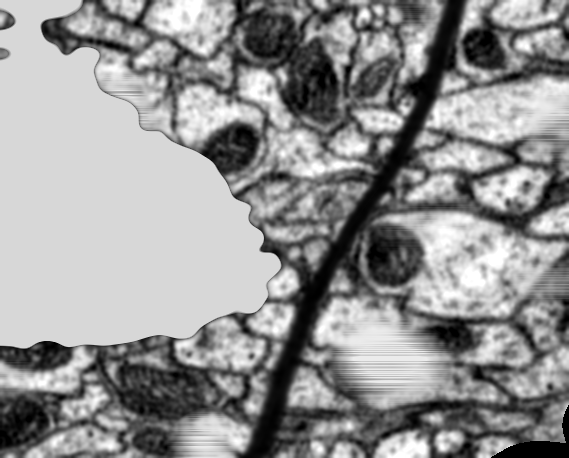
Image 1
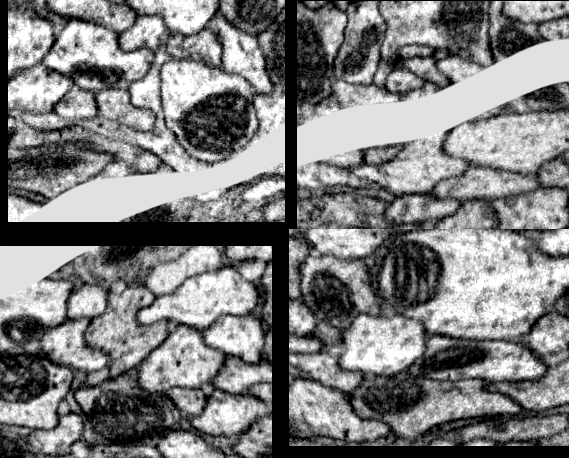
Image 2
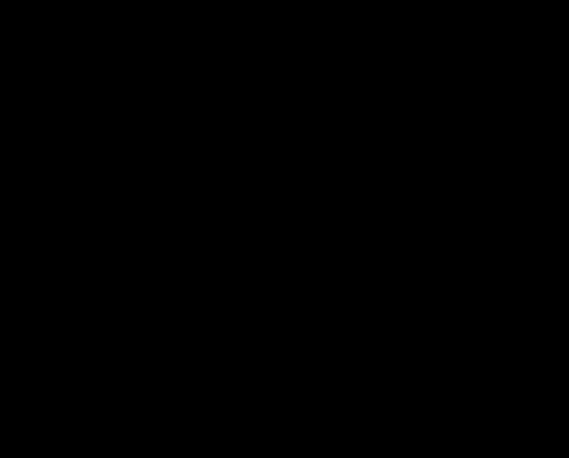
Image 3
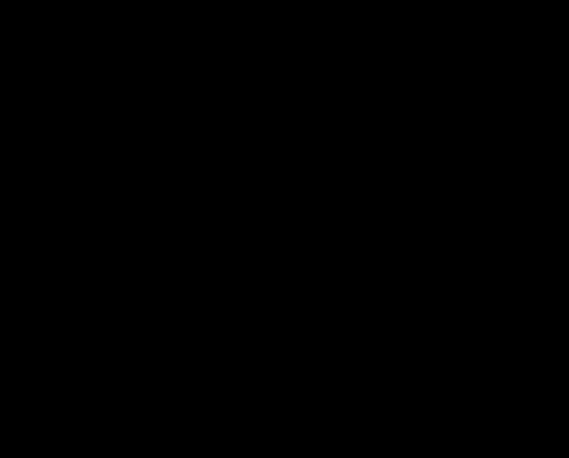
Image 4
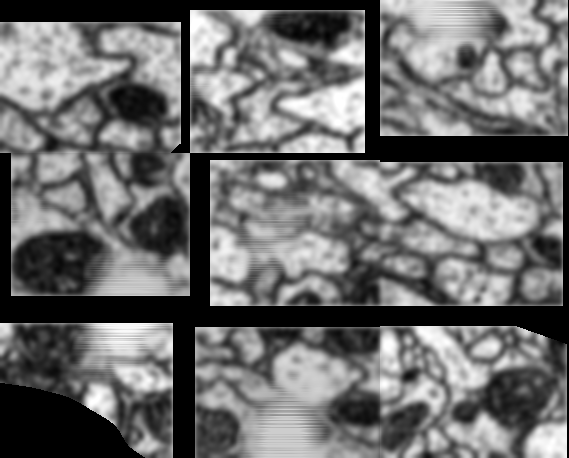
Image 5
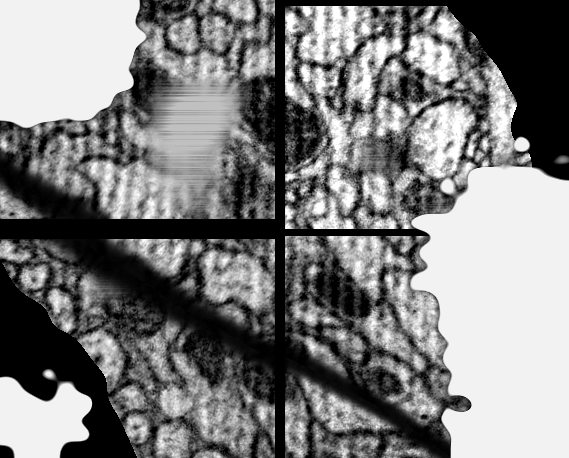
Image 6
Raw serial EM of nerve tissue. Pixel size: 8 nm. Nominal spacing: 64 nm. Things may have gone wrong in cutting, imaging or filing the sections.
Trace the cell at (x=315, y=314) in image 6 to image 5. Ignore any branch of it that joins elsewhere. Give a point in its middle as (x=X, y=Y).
(x=376, y=251)

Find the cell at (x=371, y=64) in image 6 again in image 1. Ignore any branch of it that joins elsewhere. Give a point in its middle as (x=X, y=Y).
(x=256, y=85)

